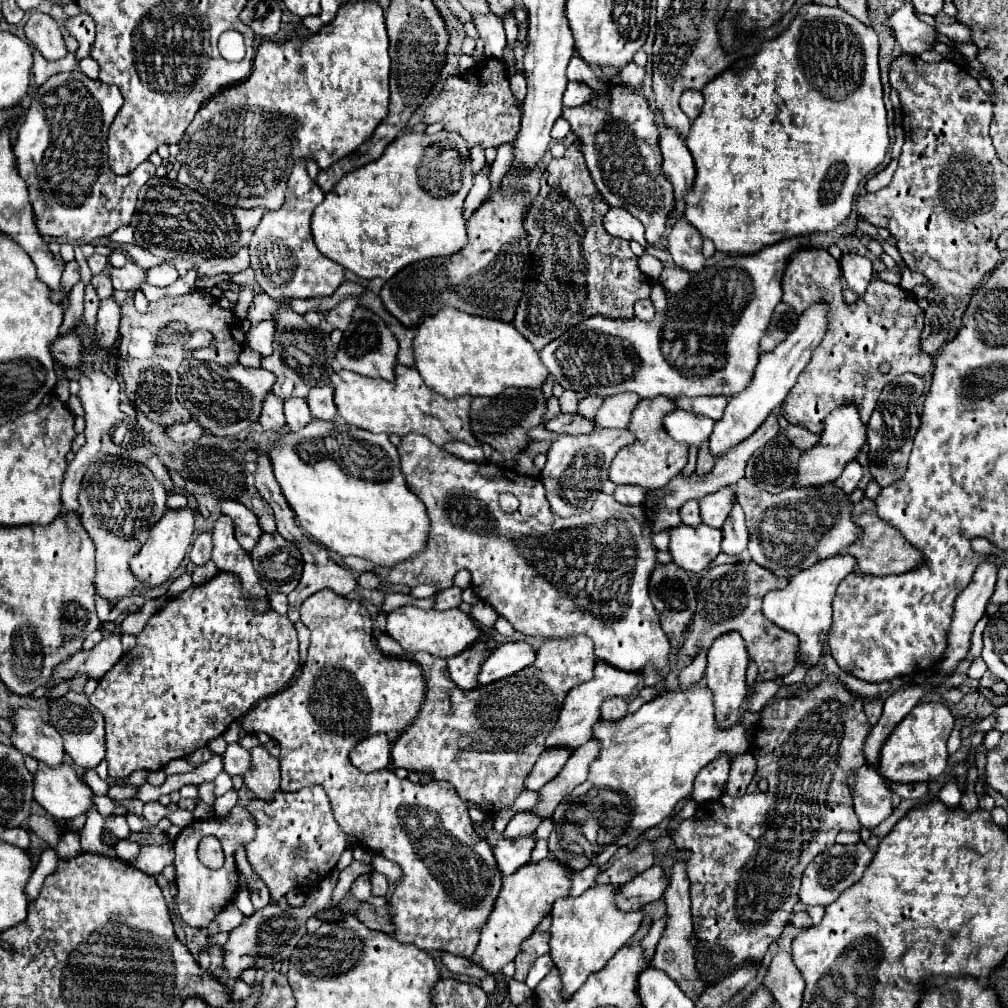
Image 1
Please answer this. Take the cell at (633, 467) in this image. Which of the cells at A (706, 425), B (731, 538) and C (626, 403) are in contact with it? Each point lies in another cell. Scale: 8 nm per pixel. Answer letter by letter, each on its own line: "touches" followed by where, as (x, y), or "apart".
A: touches (667, 432)
B: apart
C: touches (631, 412)

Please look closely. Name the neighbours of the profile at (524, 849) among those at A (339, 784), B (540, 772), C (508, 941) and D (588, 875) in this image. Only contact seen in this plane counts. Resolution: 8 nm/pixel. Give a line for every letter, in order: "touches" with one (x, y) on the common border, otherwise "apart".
A: touches (496, 863)
B: apart
C: touches (516, 870)
D: apart

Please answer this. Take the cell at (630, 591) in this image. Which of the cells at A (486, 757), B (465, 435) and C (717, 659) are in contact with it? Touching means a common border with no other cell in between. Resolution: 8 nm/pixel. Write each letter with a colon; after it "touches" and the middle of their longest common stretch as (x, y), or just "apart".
A: touches (578, 634)
B: touches (425, 436)
C: apart

